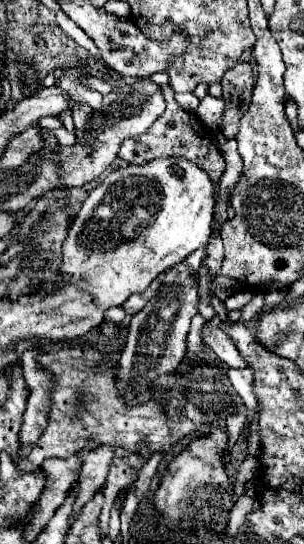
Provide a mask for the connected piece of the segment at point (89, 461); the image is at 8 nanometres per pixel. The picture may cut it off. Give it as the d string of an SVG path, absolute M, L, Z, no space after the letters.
M95 448L95 450L89 450L89 452L79 452L83 466L81 466L79 476L77 476L77 488L79 490L77 490L77 500L73 502L71 520L75 520L81 514L81 508L103 486L113 456L115 456L113 448Z

